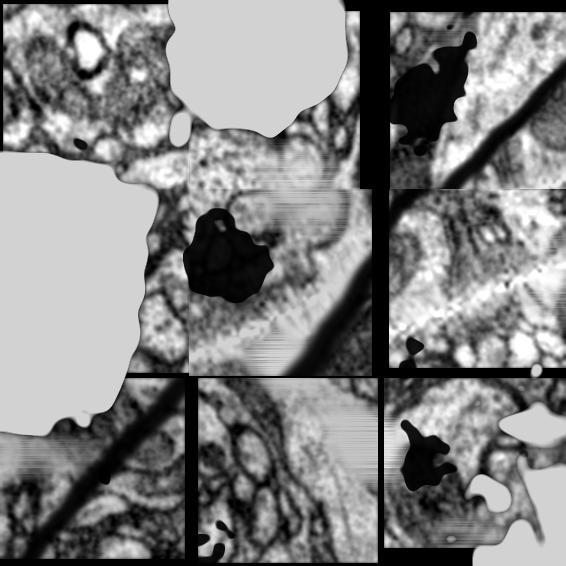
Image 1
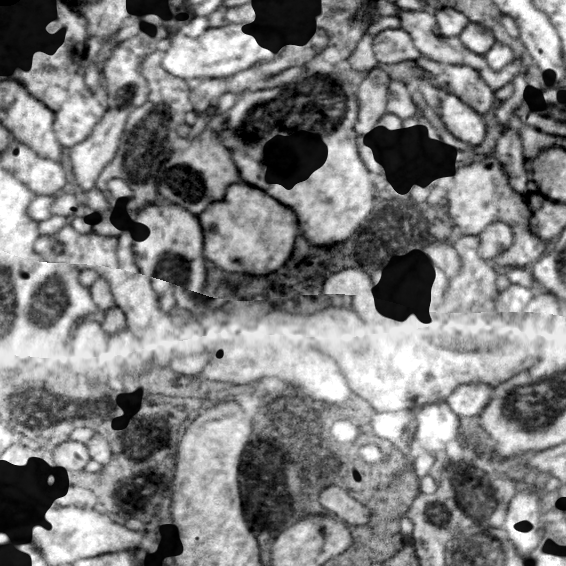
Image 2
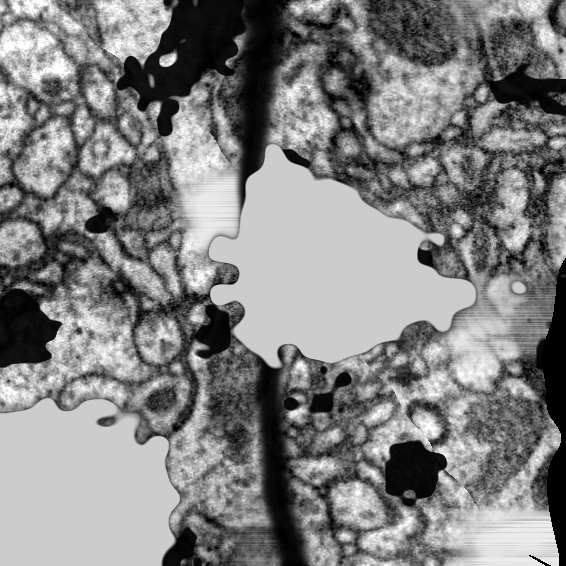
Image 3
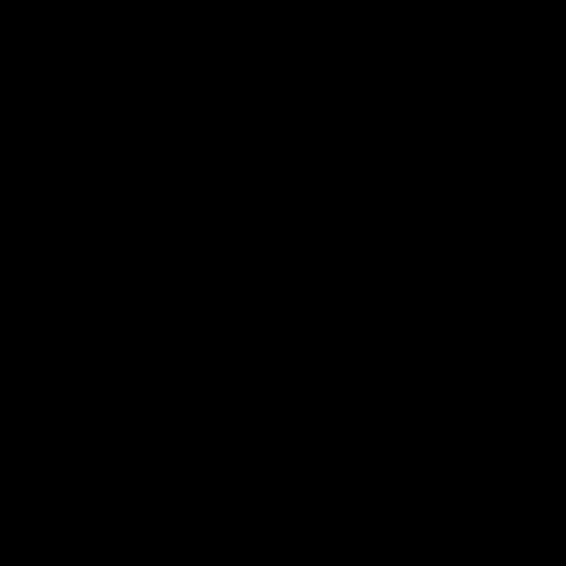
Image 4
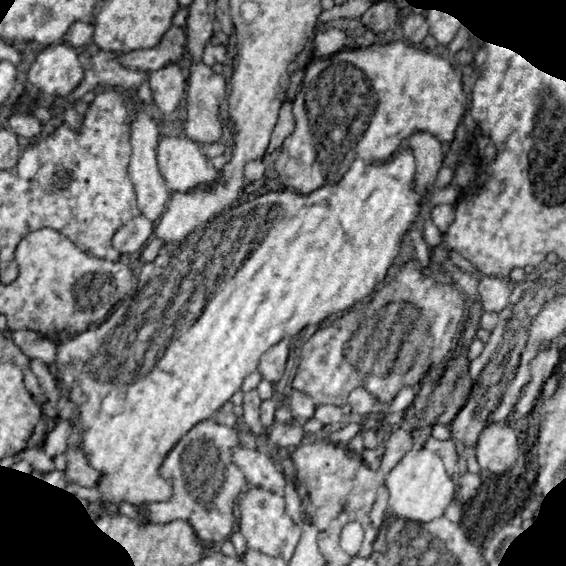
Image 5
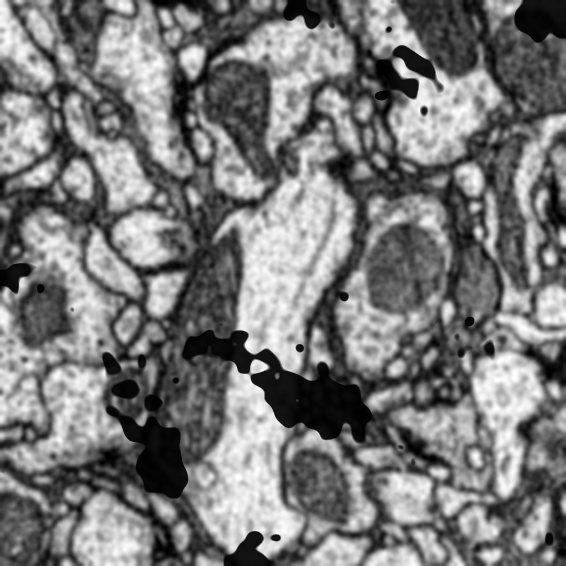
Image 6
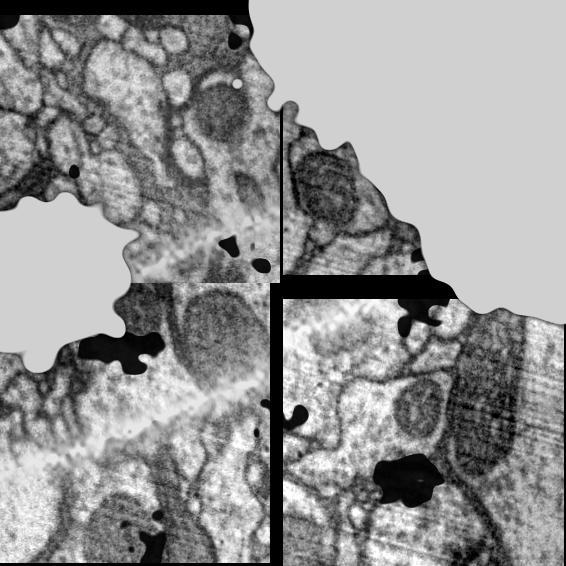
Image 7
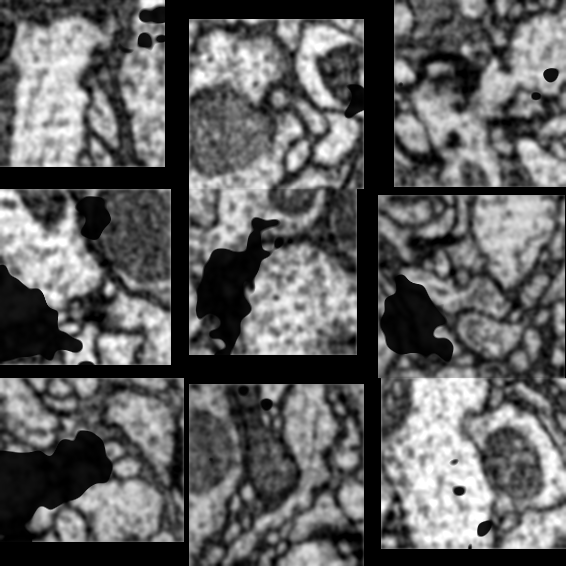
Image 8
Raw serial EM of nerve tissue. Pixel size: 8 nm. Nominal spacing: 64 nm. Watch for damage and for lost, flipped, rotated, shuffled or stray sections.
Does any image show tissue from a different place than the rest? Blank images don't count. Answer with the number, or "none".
2

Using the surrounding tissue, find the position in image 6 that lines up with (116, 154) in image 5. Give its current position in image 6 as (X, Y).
(73, 263)

